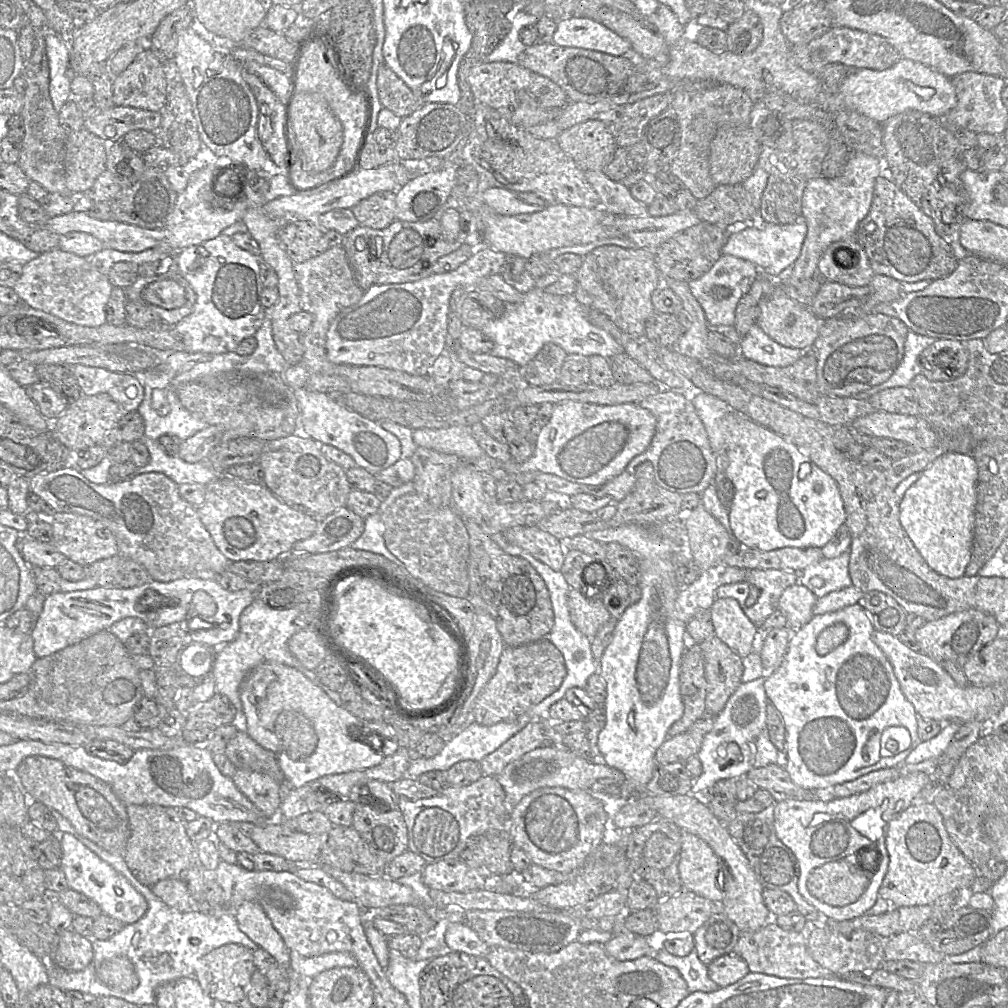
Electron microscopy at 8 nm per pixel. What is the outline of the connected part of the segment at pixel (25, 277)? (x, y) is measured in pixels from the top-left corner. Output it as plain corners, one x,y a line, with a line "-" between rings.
54,248
40,253
23,264
20,278
13,287
20,303
52,314
67,322
85,327
98,327
106,323
106,305
114,288
107,275
97,269
89,259

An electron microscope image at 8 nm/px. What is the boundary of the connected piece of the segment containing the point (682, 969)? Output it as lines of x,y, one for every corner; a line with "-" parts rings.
661,948
658,952
646,956
654,956
662,964
675,968
687,983
688,990
691,992
714,992
720,987
709,977
708,966
701,962
695,948
685,957
675,956

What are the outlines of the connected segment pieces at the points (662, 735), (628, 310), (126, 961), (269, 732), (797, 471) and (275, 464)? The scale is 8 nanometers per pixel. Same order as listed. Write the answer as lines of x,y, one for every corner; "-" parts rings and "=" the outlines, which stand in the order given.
627,524
585,534
602,544
616,542
627,547
635,554
640,565
638,586
641,589
641,598
637,603
630,604
618,619
612,639
599,661
598,672
606,682
606,698
603,703
606,722
598,735
598,748
604,764
621,771
630,787
644,792
656,767
657,749
667,739
669,728
683,715
679,671
683,653
689,643
687,623
678,618
675,609
680,590
669,562
669,555
673,553
672,546
664,544
648,528
648,525
=
600,246
583,257
575,277
577,288
574,297
583,307
605,314
633,338
645,338
645,322
655,312
651,301
652,293
663,285
653,250
=
51,810
57,820
58,833
70,833
100,859
122,874
145,898
148,909
138,921
125,924
124,928
107,940
92,939
93,958
80,971
68,971
58,966
49,967
49,982
64,992
78,991
88,998
113,996
143,1006
155,1003
159,986
182,977
193,977
198,960
214,949
228,944
243,945
252,951
258,948
238,927
234,911
219,909
207,912
193,908
181,912
170,908
151,890
140,883
120,854
110,853
76,831
59,811
=
276,662
262,663
253,668
247,674
240,686
239,694
243,711
243,726
241,726
240,730
244,730
255,742
257,742
265,749
270,750
276,756
281,770
285,775
285,779
293,788
297,789
303,787
306,784
327,775
335,775
348,773
352,771
366,770
381,764
385,758
384,755
381,753
381,748
378,749
379,751
376,749
371,749
371,741
380,742
381,737
376,737
378,735
373,734
372,732
363,732
362,730
360,730
360,728
362,728
361,720
363,719
356,717
343,707
338,707
335,704
335,702
320,687
315,685
310,679
308,679
304,674
302,674
295,668
=
735,411
728,413
724,417
725,425
725,442
722,446
726,452
728,465
726,475
731,480
734,487
734,497
730,504
729,521
733,536
742,544
743,548
751,548
761,551
772,551
776,549
794,547
794,548
809,548
809,547
824,547
837,533
840,526
846,521
846,513
843,500
839,491
839,487
835,480
814,464
809,456
794,443
788,441
773,430
764,427
747,416
738,414
=
302,433
267,441
259,458
263,469
263,484
279,499
292,507
299,508
317,519
323,519
335,510
344,507
351,491
345,470
321,453
319,444

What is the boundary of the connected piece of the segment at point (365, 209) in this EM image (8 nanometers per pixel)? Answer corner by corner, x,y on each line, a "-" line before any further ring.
377,192
352,208
361,226
381,230
396,219
396,192

